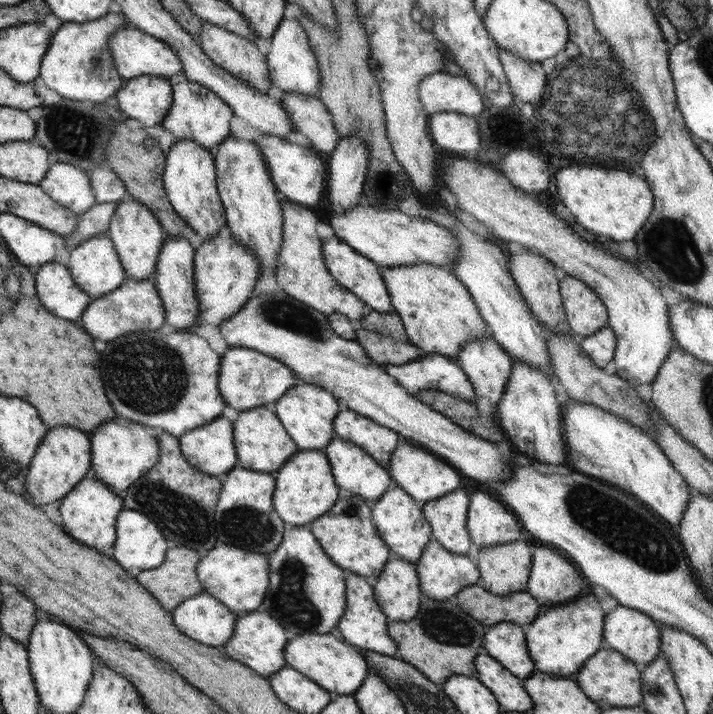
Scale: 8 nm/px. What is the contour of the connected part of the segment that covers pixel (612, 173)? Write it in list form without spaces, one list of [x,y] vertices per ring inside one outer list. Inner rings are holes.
[[[570,166],[556,174],[560,207],[582,230],[614,242],[634,241],[654,208],[654,192],[645,178],[618,169]]]

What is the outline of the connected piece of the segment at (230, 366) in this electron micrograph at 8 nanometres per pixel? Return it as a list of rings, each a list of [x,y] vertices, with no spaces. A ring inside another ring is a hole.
[[[229,347],[224,352],[224,378],[220,378],[220,386],[224,386],[227,405],[238,412],[256,407],[272,407],[287,390],[298,383],[299,380],[291,367],[279,359],[270,358],[248,347]]]

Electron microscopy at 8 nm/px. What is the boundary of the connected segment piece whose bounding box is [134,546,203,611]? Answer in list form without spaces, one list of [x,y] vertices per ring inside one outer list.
[[[172,546],[166,560],[158,569],[140,571],[134,576],[162,603],[164,610],[173,611],[189,598],[203,592],[198,577],[198,564],[202,556],[184,546]]]

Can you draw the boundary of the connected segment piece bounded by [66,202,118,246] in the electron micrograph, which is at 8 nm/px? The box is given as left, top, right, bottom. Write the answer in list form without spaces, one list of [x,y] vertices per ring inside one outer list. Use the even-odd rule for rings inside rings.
[[[99,203],[93,205],[87,213],[79,216],[78,229],[70,235],[68,242],[71,245],[78,245],[90,238],[106,234],[110,225],[110,220],[116,213],[118,203]]]

